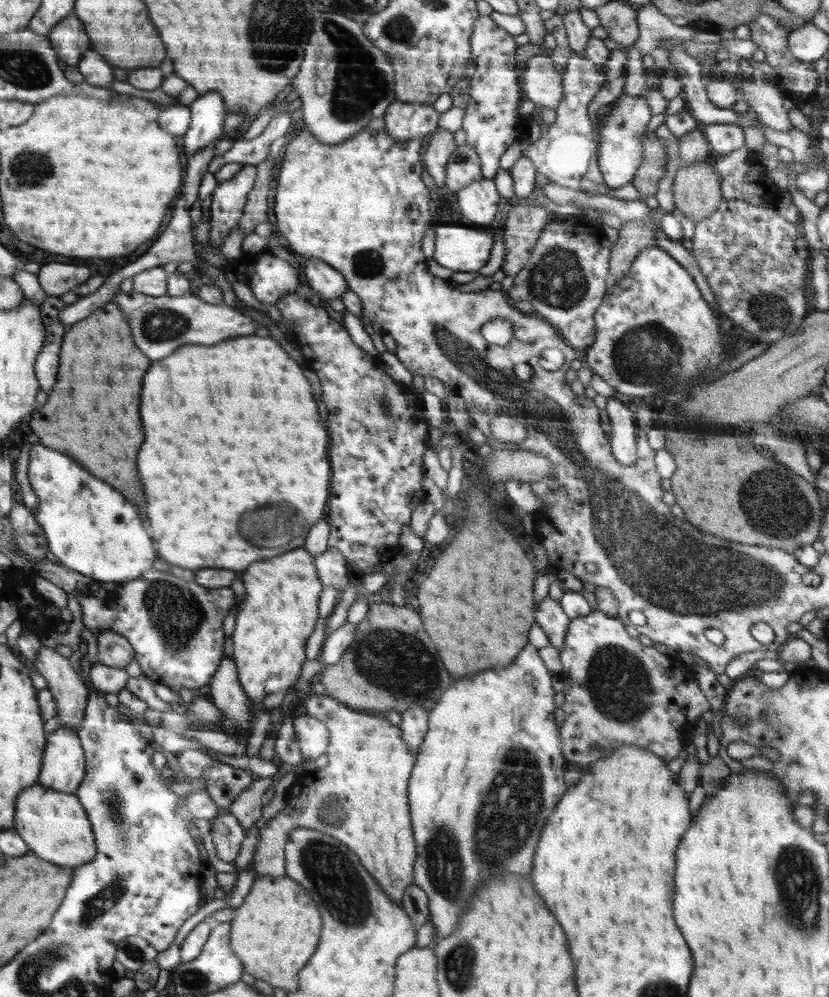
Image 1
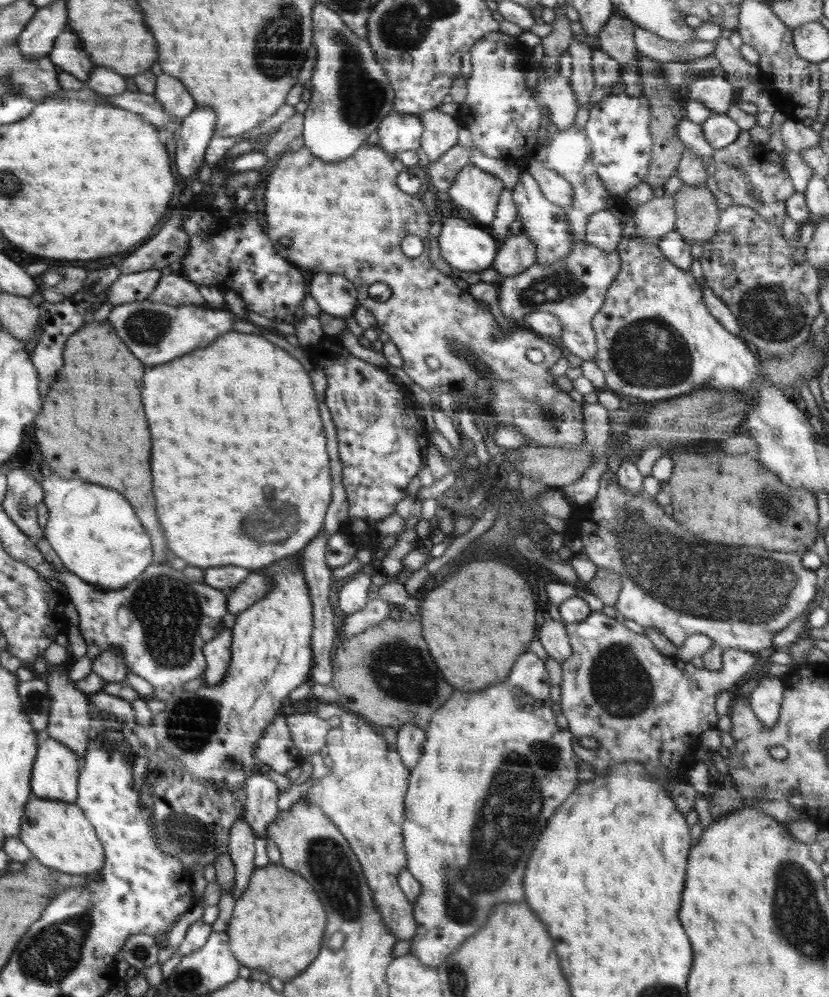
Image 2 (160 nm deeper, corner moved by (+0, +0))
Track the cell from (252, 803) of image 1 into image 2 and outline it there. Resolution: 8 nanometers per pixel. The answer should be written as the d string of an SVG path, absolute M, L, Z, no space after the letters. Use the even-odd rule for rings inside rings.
M243 818L232 825L228 847L235 868L235 888L232 894L235 900L241 896L255 869L255 840L249 824Z

